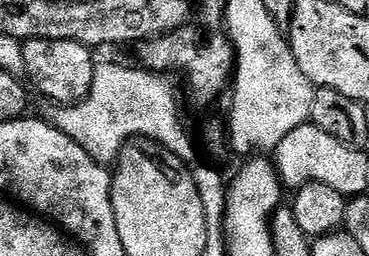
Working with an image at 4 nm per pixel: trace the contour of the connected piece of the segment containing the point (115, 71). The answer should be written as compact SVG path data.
M97 64L88 96L75 105L52 107L46 114L47 120L58 131L62 131L90 159L108 167L120 156L120 149L128 141L144 137L157 141L163 149L169 149L181 162L195 155L196 149L188 138L188 129L180 118L180 101L176 98L173 78L157 75L143 67L127 69L124 65Z

